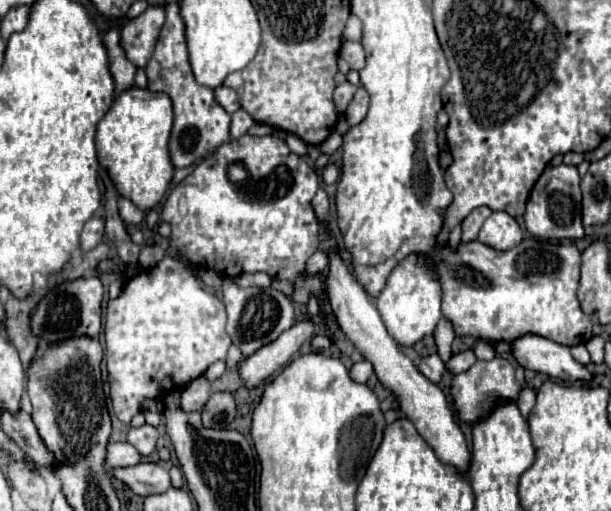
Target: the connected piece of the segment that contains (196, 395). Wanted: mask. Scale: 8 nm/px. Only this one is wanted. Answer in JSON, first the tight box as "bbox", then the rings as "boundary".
{"bbox":[181,375,211,413],"boundary":[[[201,375],[181,391],[181,409],[187,413],[201,411],[209,397],[211,397],[211,383]]]}

